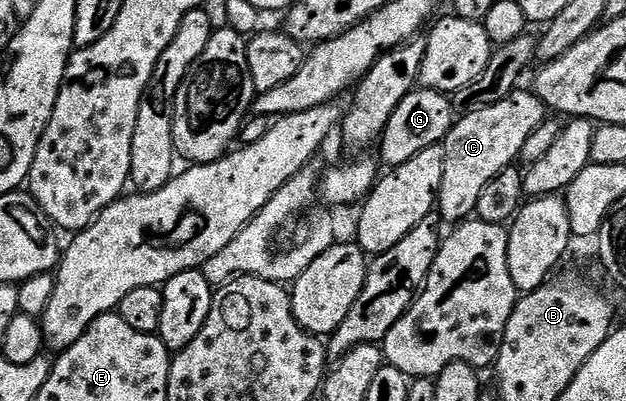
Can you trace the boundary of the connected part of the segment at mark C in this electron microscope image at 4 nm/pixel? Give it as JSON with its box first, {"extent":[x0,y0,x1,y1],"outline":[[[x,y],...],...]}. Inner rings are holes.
{"extent":[436,89,548,224],"outline":[[[515,89],[514,93],[504,96],[504,100],[496,104],[463,113],[450,127],[441,143],[444,152],[444,176],[440,176],[436,210],[437,213],[442,213],[443,220],[450,222],[449,224],[457,224],[474,214],[476,200],[480,200],[484,184],[488,184],[488,180],[492,180],[492,176],[496,176],[496,172],[500,172],[505,166],[513,166],[519,161],[524,140],[528,140],[528,136],[532,136],[534,129],[547,117],[548,111],[542,101],[529,89],[522,89]]]}

